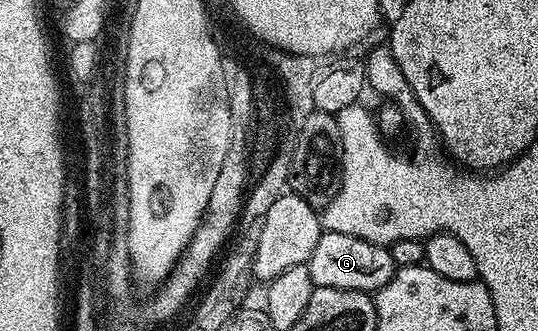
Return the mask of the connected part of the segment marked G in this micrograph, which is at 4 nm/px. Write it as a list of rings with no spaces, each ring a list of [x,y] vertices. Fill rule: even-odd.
[[[323,232],[308,262],[315,287],[340,287],[348,291],[360,291],[371,295],[383,289],[394,277],[396,268],[389,248],[356,235]]]

